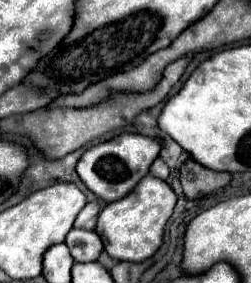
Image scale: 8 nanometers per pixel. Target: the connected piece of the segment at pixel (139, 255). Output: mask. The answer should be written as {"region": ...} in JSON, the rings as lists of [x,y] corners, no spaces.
{"region":[[[150,175],[142,177],[142,181],[126,197],[108,203],[100,211],[96,233],[104,241],[104,251],[116,261],[142,263],[150,259],[164,241],[164,227],[172,215],[174,205],[176,195],[166,181],[154,179]]]}

